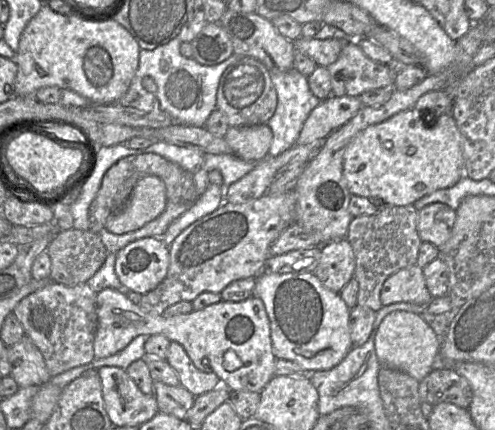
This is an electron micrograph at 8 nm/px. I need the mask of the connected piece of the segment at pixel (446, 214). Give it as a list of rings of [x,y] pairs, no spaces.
[[[445,203],[424,207],[418,213],[417,231],[421,240],[441,247],[451,238],[456,217],[456,210]]]

